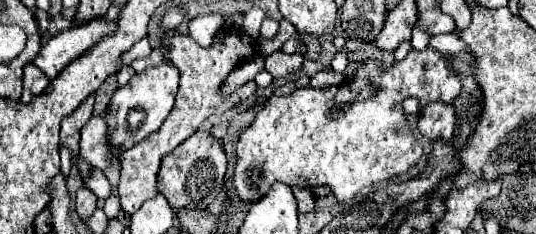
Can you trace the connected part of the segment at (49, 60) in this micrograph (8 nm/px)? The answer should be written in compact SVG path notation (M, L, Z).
M92 18L82 26L74 26L66 32L60 32L42 46L40 54L34 58L34 64L40 66L48 78L54 78L62 68L74 62L74 58L86 54L90 46L96 46L102 38L112 36L116 32L116 26L118 20Z

